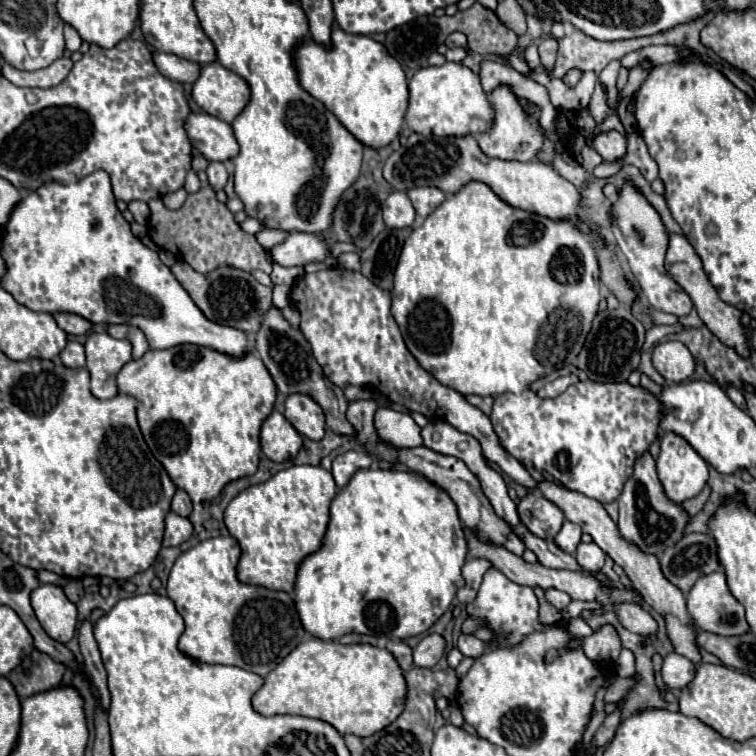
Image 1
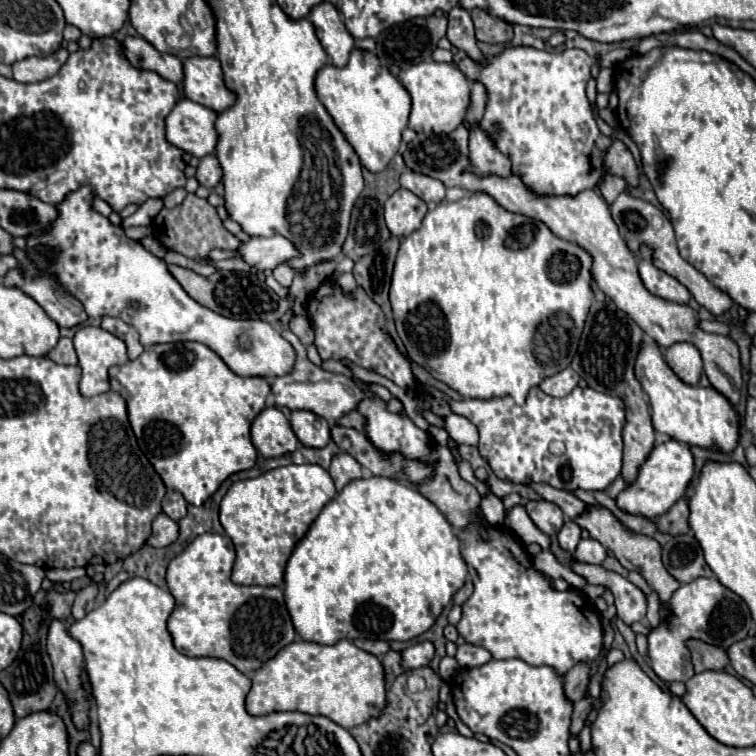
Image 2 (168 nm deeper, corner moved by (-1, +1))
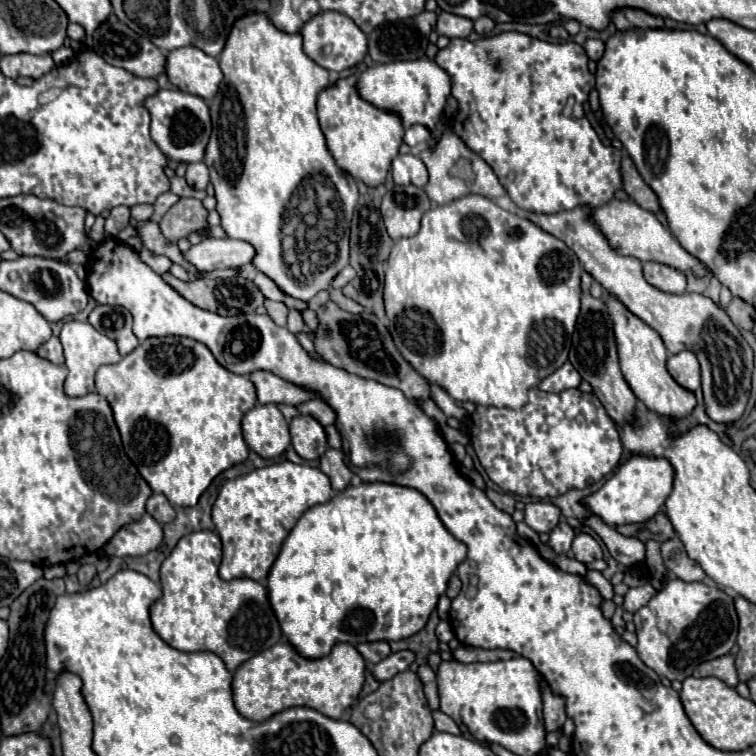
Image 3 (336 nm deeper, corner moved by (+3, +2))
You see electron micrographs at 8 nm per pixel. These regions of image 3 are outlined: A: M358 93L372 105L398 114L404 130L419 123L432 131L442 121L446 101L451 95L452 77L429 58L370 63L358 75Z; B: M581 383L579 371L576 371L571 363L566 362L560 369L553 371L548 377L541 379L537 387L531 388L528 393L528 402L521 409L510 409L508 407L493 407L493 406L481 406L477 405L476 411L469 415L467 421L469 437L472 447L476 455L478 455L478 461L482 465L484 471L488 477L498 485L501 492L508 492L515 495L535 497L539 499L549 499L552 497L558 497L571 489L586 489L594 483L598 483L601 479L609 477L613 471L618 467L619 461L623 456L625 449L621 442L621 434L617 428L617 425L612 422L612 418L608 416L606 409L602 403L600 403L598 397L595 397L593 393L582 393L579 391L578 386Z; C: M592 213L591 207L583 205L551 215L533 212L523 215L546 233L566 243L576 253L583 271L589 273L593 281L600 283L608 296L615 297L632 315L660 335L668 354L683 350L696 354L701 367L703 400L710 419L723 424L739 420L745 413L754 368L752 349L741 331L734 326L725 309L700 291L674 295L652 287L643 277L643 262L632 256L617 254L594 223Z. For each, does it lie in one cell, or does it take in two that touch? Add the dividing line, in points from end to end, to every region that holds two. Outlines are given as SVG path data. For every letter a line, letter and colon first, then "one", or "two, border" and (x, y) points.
A: one
B: two, border (538, 386), (541, 390), (548, 392), (559, 392), (572, 387), (576, 389)
C: one

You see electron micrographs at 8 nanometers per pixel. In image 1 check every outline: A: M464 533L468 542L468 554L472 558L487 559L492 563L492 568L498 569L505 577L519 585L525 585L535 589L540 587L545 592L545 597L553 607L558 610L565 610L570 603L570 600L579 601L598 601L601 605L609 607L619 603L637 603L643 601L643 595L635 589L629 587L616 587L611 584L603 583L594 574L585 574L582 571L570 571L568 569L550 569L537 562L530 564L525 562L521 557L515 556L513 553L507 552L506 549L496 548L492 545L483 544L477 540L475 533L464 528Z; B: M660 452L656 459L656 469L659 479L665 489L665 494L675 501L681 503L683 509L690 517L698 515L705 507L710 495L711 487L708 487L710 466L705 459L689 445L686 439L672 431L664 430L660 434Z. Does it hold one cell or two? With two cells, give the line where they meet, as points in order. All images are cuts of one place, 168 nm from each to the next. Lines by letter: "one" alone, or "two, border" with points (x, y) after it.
A: two, border (544, 591), (547, 588), (557, 588), (570, 599)
B: two, border (707, 486), (694, 495), (681, 503)

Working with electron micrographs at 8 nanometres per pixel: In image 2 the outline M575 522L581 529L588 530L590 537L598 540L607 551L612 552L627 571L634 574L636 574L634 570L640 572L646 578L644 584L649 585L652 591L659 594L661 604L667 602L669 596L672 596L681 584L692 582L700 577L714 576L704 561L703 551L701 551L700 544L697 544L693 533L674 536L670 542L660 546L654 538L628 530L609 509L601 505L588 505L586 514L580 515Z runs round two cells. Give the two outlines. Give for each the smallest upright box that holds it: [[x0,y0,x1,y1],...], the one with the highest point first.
[[575,505,681,604],[661,533,713,584]]

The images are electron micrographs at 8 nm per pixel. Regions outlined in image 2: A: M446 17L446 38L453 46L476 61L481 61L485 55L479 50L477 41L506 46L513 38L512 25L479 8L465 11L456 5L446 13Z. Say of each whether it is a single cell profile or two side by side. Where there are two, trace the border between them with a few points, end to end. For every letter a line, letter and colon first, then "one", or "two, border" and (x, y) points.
A: two, border (469, 11), (474, 27), (474, 35), (477, 40)

